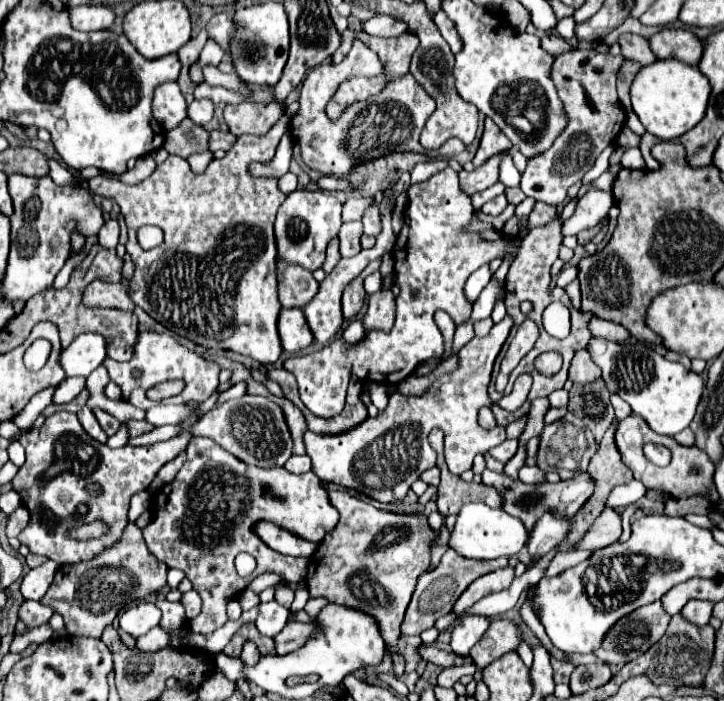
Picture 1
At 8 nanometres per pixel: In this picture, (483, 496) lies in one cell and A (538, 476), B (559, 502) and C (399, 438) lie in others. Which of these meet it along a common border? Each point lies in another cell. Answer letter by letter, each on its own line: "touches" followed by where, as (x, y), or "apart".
A: apart
B: touches (500, 493)
C: touches (428, 440)

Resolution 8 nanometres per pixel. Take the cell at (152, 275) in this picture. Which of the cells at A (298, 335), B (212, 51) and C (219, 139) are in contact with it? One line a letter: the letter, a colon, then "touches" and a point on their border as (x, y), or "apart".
A: touches (278, 331)
B: apart
C: touches (232, 144)

